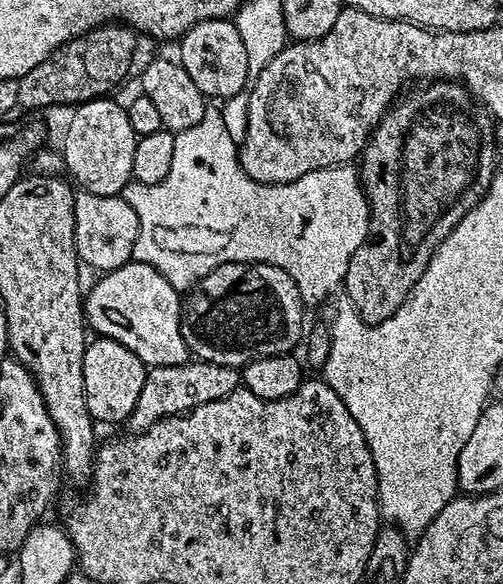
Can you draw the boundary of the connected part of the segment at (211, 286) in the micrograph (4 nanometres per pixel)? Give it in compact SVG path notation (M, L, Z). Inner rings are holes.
M224 263L216 267L211 273L204 275L198 283L189 288L187 294L184 296L181 332L183 333L185 343L189 347L190 352L192 352L200 362L243 369L248 363L255 361L259 357L287 355L296 352L298 350L296 348L297 342L300 341L301 334L305 331L305 311L307 311L307 304L302 301L295 281L291 281L291 277L287 273L283 273L283 269L279 269L275 265L267 265L266 263Z

